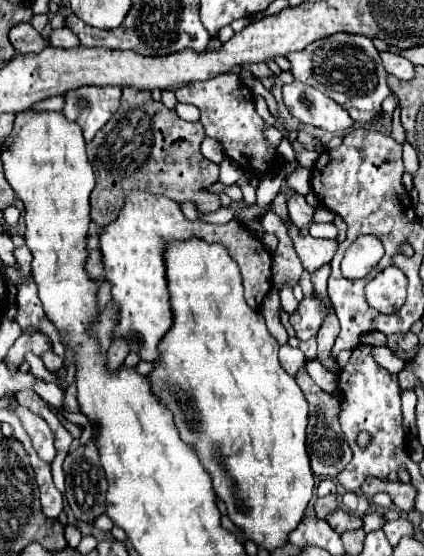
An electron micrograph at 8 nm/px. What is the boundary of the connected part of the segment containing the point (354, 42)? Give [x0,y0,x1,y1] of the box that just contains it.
[287,33,391,123]

